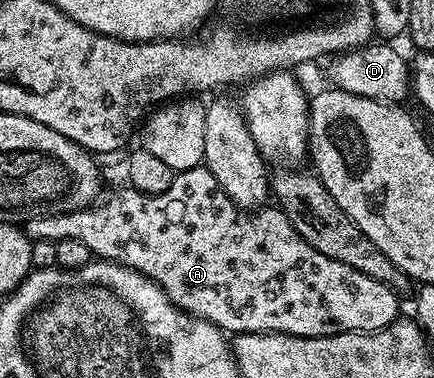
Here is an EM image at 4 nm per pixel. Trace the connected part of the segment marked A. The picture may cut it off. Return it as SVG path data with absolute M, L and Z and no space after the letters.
M205 167L176 172L169 191L157 195L130 187L109 193L86 209L29 219L25 232L32 242L81 239L96 258L136 269L158 283L167 292L171 304L213 323L227 335L284 333L317 337L341 332L377 332L400 316L400 294L385 283L309 247L282 209L263 207L255 212L240 209Z

